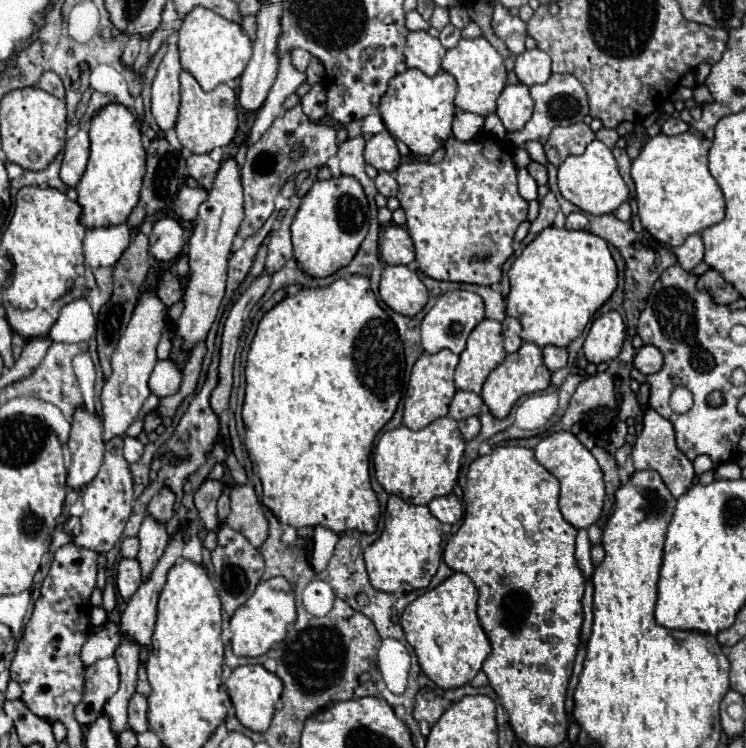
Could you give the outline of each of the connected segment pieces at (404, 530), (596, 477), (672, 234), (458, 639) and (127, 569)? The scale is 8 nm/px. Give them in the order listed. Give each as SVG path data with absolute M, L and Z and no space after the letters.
M391 496L385 510L385 528L381 536L365 548L365 564L375 590L381 592L413 592L425 590L437 572L443 556L441 522L427 506L413 506Z
M557 432L551 436L545 436L537 446L535 446L535 458L537 462L547 468L561 484L561 496L559 496L559 508L563 518L577 530L589 528L591 524L597 522L603 500L605 500L605 486L603 486L603 476L597 460L593 454L575 438L571 432Z
M691 132L677 134L677 136L665 136L657 134L647 140L647 144L641 148L639 156L631 164L631 176L635 182L637 192L637 210L643 228L661 244L669 248L677 248L685 242L689 234L703 232L705 228L717 224L725 216L725 198L717 184L717 180L711 176L707 168L707 150L701 144L701 138L697 138Z
M463 572L451 574L437 588L427 590L401 614L407 642L413 646L421 670L439 688L459 688L475 678L491 652L489 638L477 620L477 588Z
M123 558L123 560L117 564L117 580L115 580L115 584L117 584L119 596L121 596L125 602L129 602L131 596L135 594L135 590L137 590L139 584L141 584L141 568L139 568L137 560L125 560L125 558Z

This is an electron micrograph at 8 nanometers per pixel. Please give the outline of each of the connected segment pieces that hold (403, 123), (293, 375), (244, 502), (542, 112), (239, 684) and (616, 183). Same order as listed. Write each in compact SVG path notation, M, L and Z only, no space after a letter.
M409 68L389 82L389 88L379 104L379 114L389 134L405 142L413 154L431 156L451 136L451 122L455 116L455 94L457 82L451 74L439 72L435 76L427 76L417 68Z
M353 274L347 278L337 278L329 286L313 286L313 288L301 288L295 296L285 296L281 302L277 302L269 312L263 314L257 334L251 342L247 364L245 364L245 404L243 404L243 422L245 422L245 446L249 452L249 458L253 462L253 472L259 476L263 484L263 504L279 518L279 522L301 528L301 526L325 526L337 534L355 530L355 532L375 532L379 522L379 500L371 488L371 476L369 476L369 458L371 448L377 432L391 420L395 414L395 408L403 396L403 376L405 376L405 356L403 356L403 344L397 332L397 326L389 318L389 314L379 306L375 294L371 292L371 284L367 276Z
M233 486L231 494L231 514L227 518L227 524L241 532L255 548L261 548L261 544L269 536L269 522L259 506L259 500L255 496L253 486Z
M551 74L551 78L545 84L531 86L531 98L535 102L531 120L525 124L523 130L507 133L507 140L513 146L523 146L529 140L537 140L537 142L545 144L555 126L569 126L569 124L575 124L575 122L583 122L583 118L589 114L585 88L571 74Z
M247 664L247 666L235 668L231 672L229 680L225 682L225 686L227 686L227 692L231 696L233 708L237 712L237 720L253 732L265 732L271 724L271 718L275 712L275 702L279 700L281 690L283 690L281 680L275 674L267 672L261 664Z
M593 140L581 156L569 156L559 166L559 190L571 204L589 214L609 214L629 198L629 188L617 170L611 150L599 140Z

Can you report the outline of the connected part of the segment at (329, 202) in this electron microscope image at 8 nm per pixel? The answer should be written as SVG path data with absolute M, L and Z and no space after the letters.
M339 176L329 180L315 180L311 190L303 196L301 206L291 224L293 256L299 268L317 278L331 276L335 270L347 266L369 230L369 202L363 186L353 176Z

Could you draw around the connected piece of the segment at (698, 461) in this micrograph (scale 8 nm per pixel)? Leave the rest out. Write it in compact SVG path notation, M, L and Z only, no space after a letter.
M705 454L697 456L697 458L693 460L693 466L695 466L695 472L697 472L697 476L701 476L703 472L707 472L707 470L713 470L713 468L715 468L713 460L711 460L709 456L705 456Z

